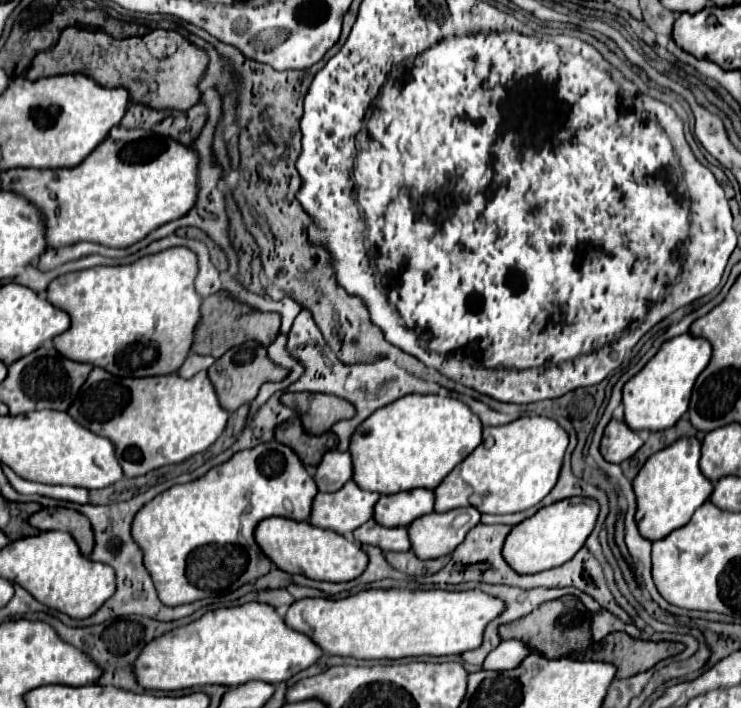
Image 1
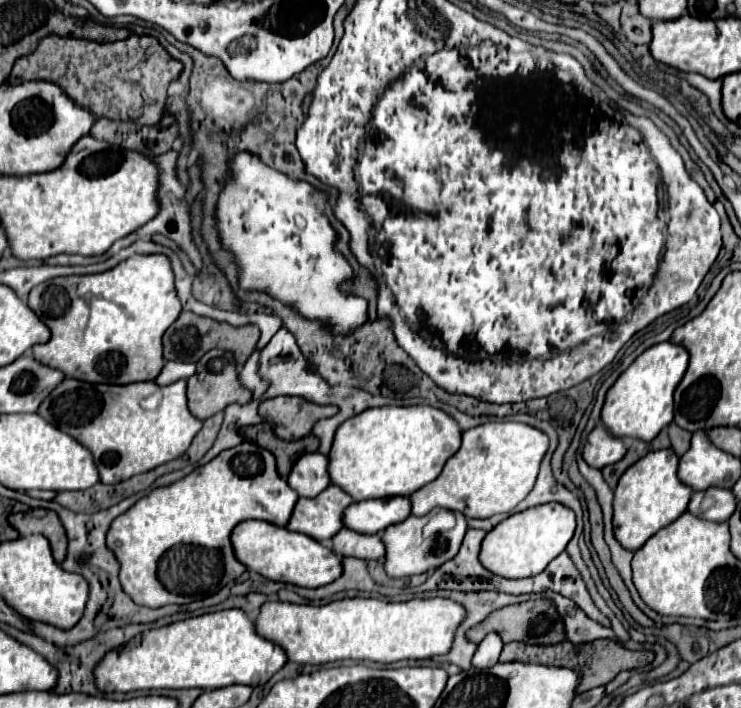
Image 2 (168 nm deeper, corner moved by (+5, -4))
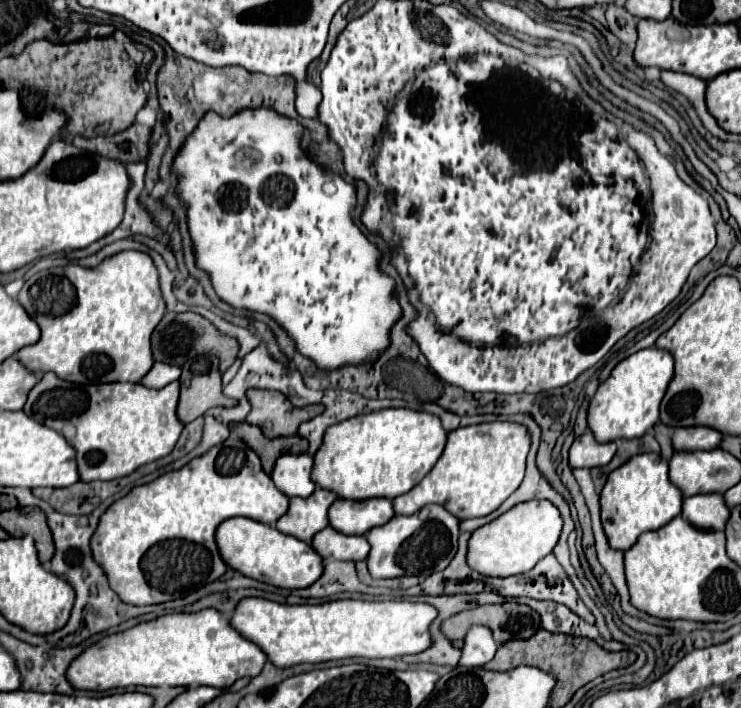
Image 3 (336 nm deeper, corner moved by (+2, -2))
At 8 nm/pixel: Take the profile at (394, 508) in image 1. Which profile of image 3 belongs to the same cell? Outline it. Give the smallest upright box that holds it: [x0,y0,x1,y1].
[328,499,396,535]

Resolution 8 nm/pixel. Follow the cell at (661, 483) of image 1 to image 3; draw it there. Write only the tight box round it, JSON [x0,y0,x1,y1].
[602,453,682,551]

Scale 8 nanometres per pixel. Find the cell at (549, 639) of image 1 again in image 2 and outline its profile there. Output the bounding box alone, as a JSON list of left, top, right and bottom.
[467,599,565,645]

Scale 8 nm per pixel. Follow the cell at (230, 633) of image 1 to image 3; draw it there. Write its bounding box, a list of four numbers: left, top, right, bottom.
[68,609,268,691]

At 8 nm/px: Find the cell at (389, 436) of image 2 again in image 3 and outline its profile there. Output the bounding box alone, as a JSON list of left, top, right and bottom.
[312,407,448,499]

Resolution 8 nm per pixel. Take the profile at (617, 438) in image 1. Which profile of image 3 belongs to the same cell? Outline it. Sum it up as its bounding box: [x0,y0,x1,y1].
[570,431,616,467]

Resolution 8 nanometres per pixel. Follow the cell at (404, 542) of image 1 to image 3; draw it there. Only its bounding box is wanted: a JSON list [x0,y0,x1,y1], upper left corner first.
[312,527,370,561]

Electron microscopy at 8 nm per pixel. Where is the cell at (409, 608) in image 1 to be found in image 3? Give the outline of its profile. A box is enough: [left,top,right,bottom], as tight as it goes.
[230,599,438,667]

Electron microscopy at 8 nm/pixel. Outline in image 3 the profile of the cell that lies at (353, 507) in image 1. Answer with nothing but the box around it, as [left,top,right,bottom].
[276,489,336,541]

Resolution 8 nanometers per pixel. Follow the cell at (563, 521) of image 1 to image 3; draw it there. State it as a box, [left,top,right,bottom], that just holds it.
[468,501,562,577]

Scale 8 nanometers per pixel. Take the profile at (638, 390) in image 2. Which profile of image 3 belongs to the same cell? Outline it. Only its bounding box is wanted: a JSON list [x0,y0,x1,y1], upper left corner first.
[588,347,674,443]

